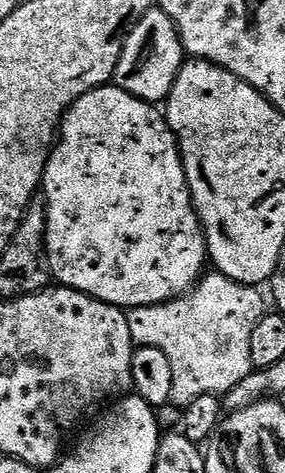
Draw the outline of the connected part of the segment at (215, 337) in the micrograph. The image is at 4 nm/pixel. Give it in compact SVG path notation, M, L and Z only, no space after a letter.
M220 273L209 274L202 274L196 287L177 299L159 305L135 307L128 312L134 344L137 347L154 347L159 349L159 353L166 355L171 365L171 403L178 409L183 409L191 401L195 401L195 397L204 395L223 397L231 389L235 389L235 385L239 385L243 377L249 375L251 333L255 330L257 322L267 313L266 296L264 299L258 288L236 283Z

